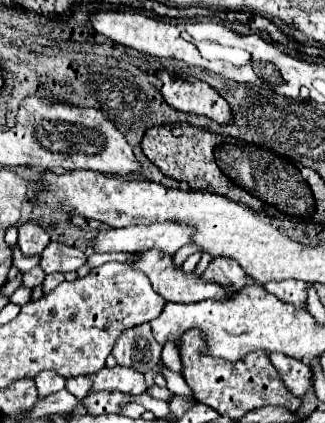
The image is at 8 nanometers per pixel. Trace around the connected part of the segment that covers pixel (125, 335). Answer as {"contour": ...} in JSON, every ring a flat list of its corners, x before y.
{"contour":[[141,323,123,329,115,341,113,355,119,365,129,365,137,371,149,371,161,361,161,345,153,339,149,323]]}

